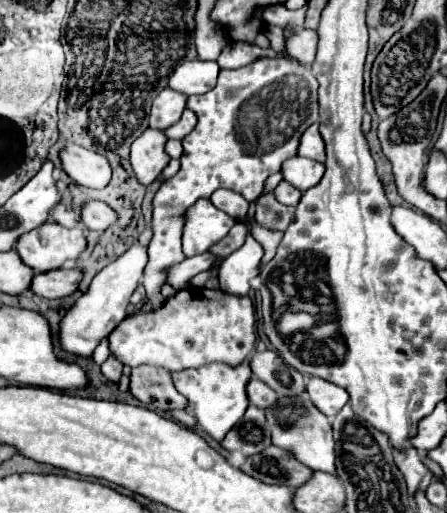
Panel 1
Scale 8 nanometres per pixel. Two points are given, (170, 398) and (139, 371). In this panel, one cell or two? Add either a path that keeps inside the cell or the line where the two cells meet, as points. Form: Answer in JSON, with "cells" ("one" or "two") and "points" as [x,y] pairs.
{"cells":"one","points":[[166,383]]}

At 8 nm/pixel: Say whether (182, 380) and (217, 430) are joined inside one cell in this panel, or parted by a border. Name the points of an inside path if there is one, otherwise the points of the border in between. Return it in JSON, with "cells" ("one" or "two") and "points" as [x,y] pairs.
{"cells":"one","points":[[204,402]]}

